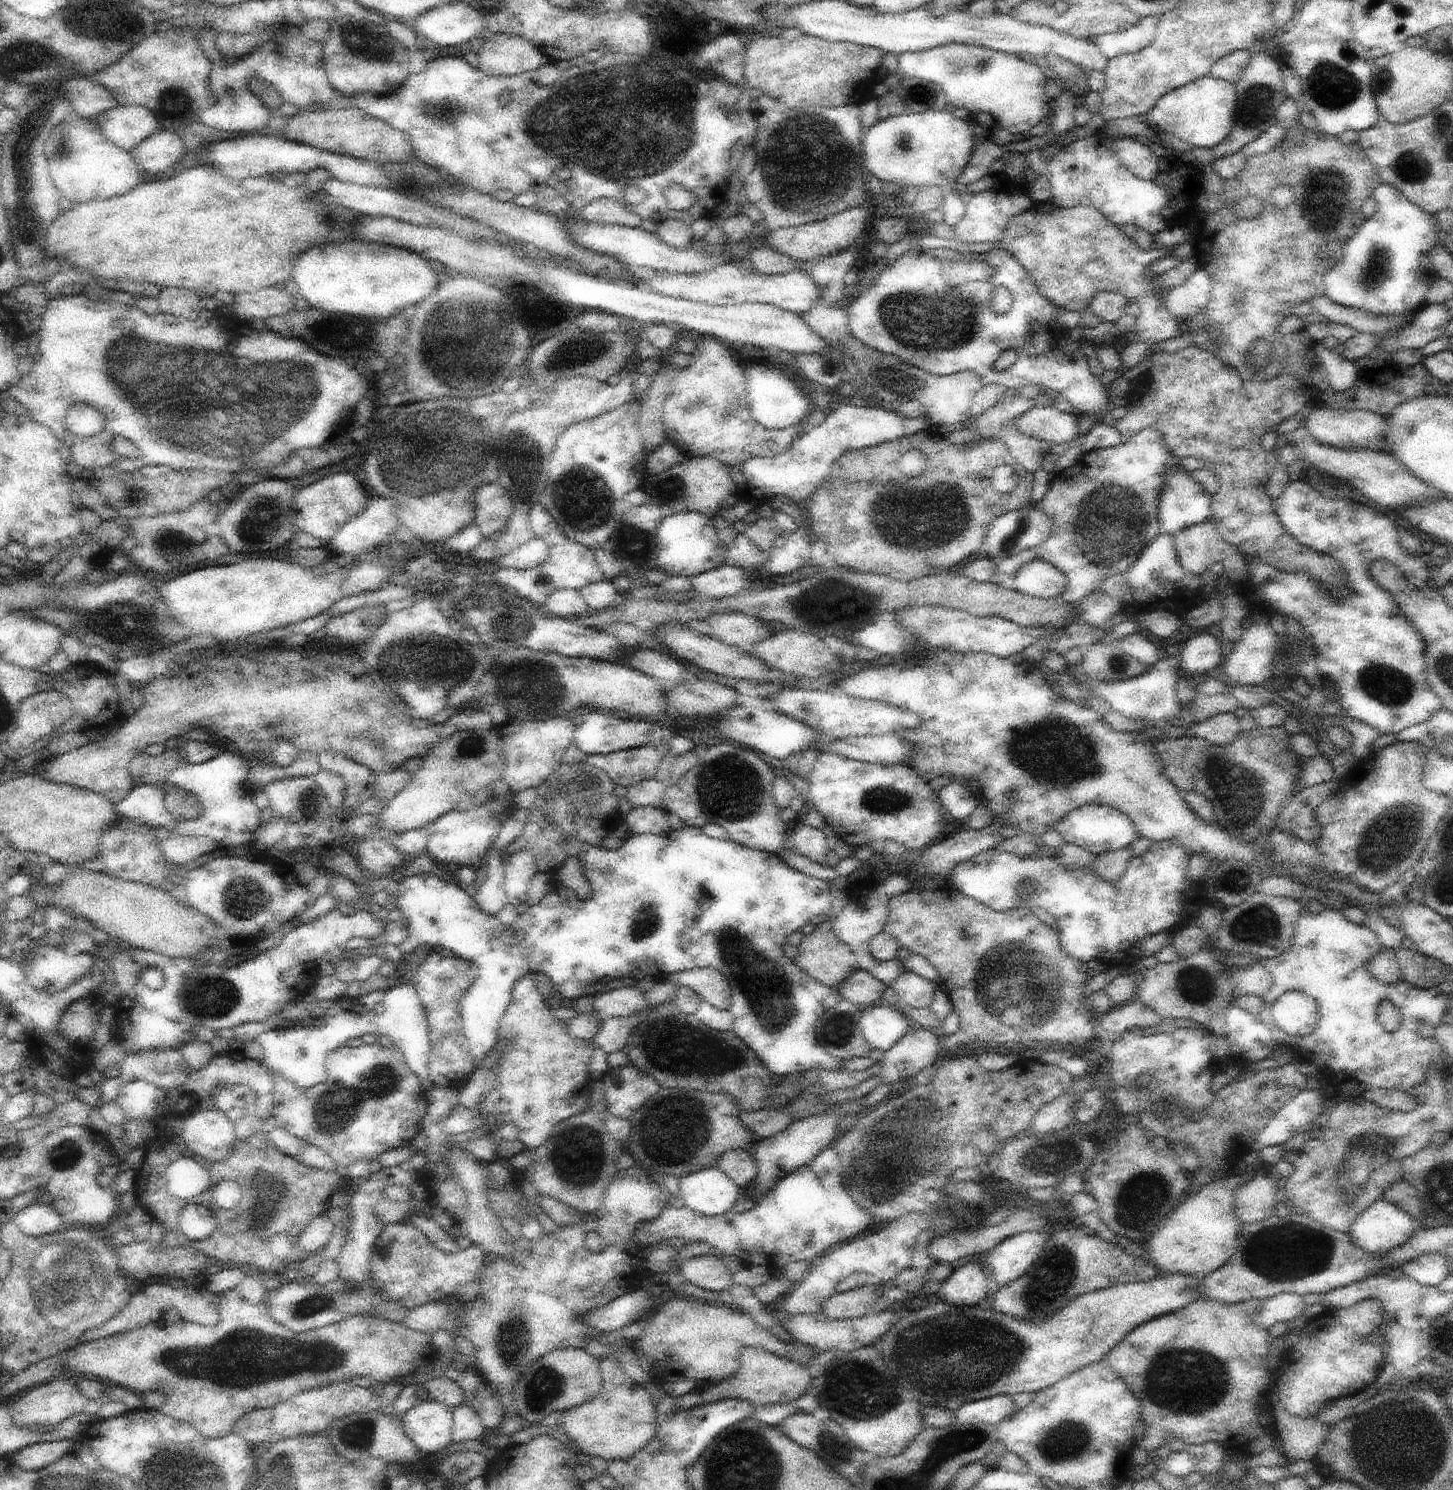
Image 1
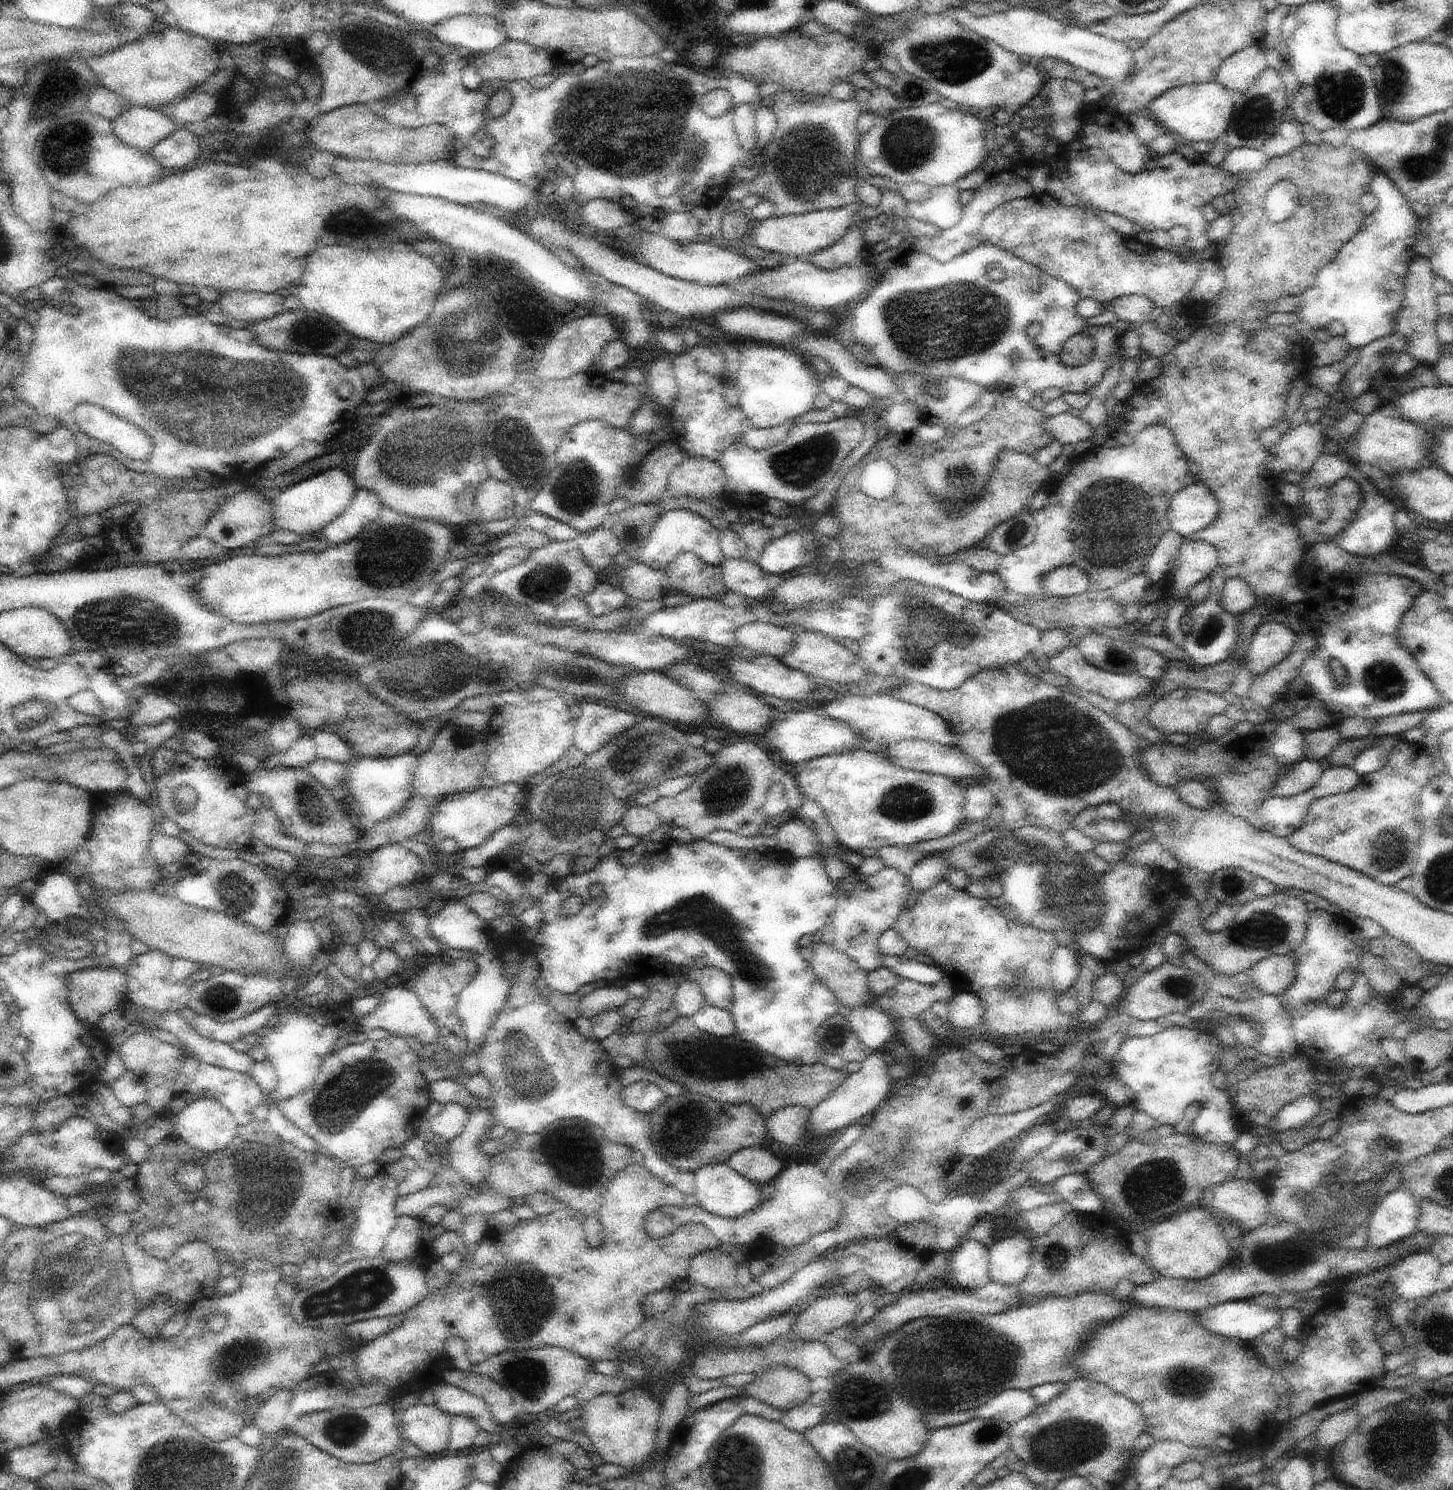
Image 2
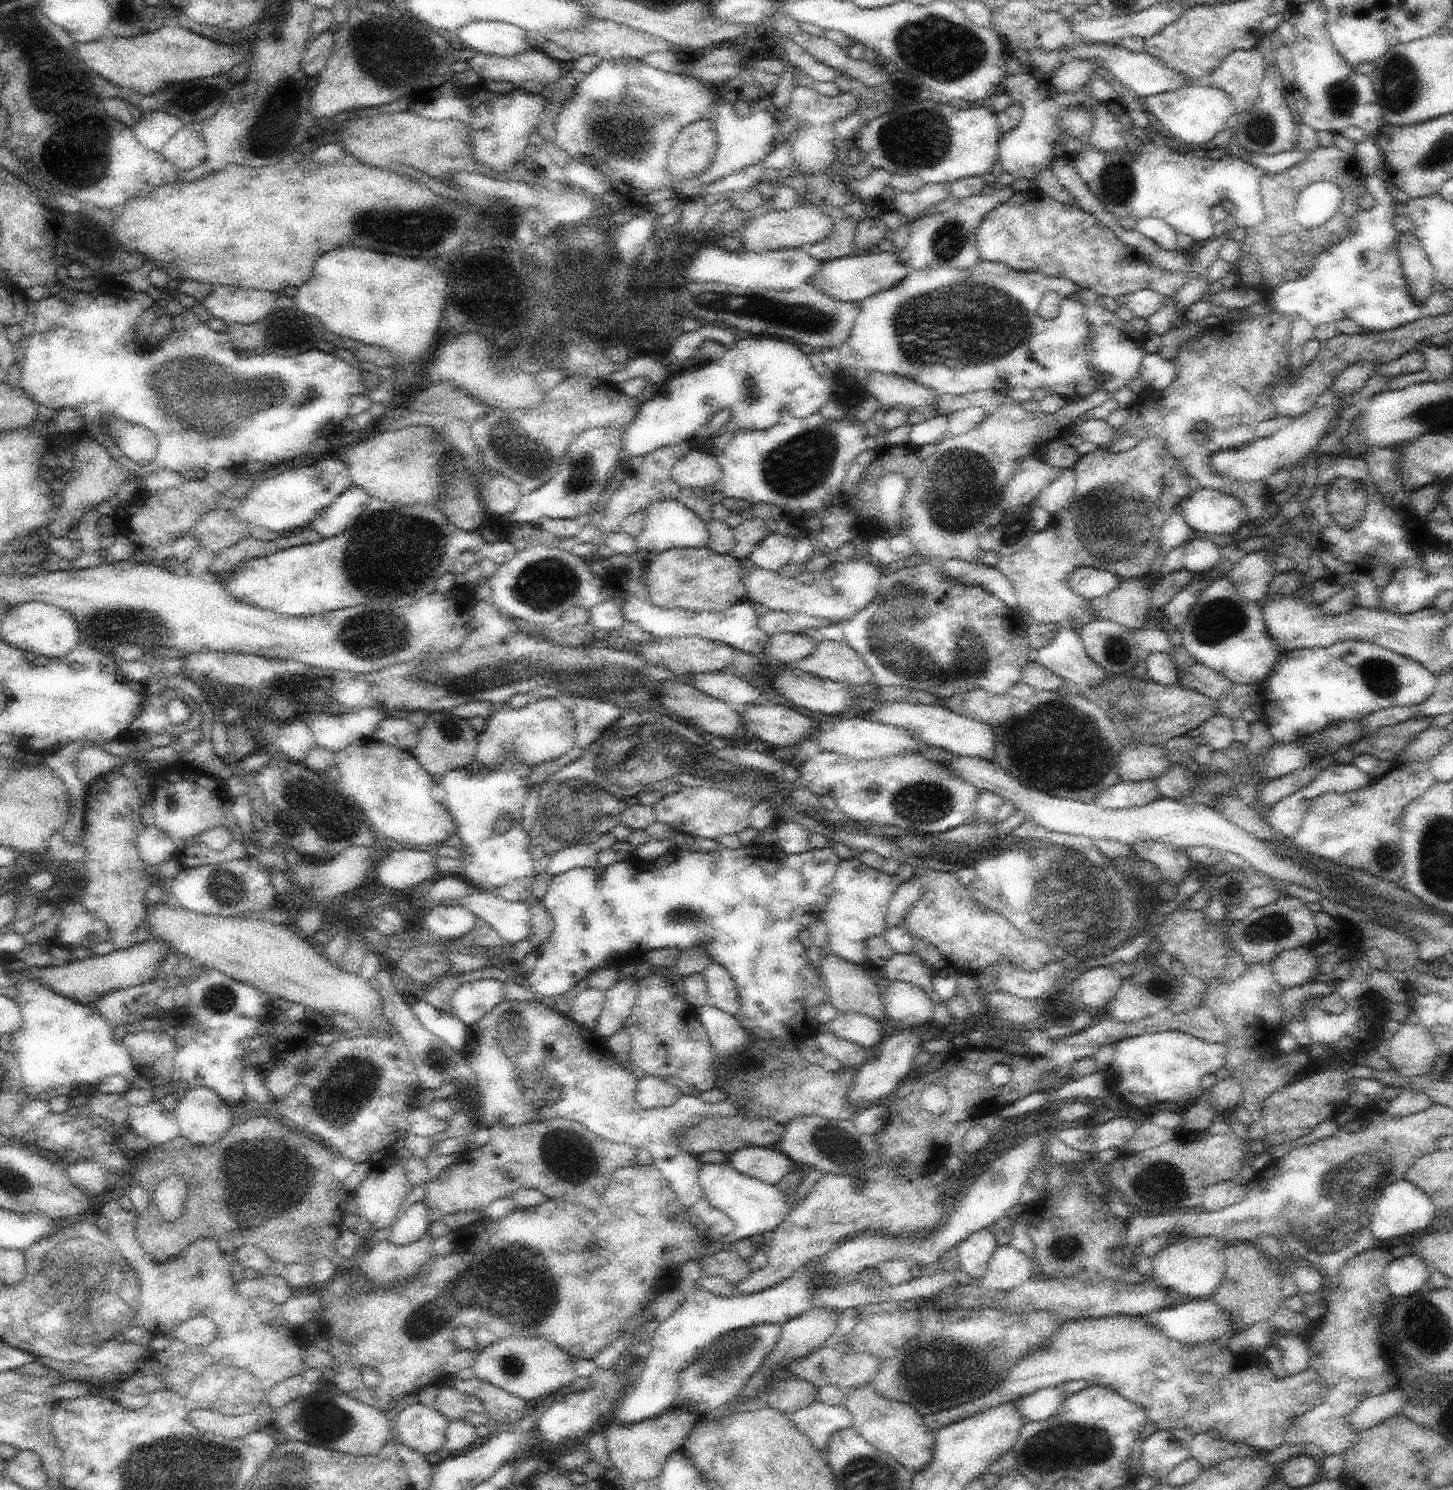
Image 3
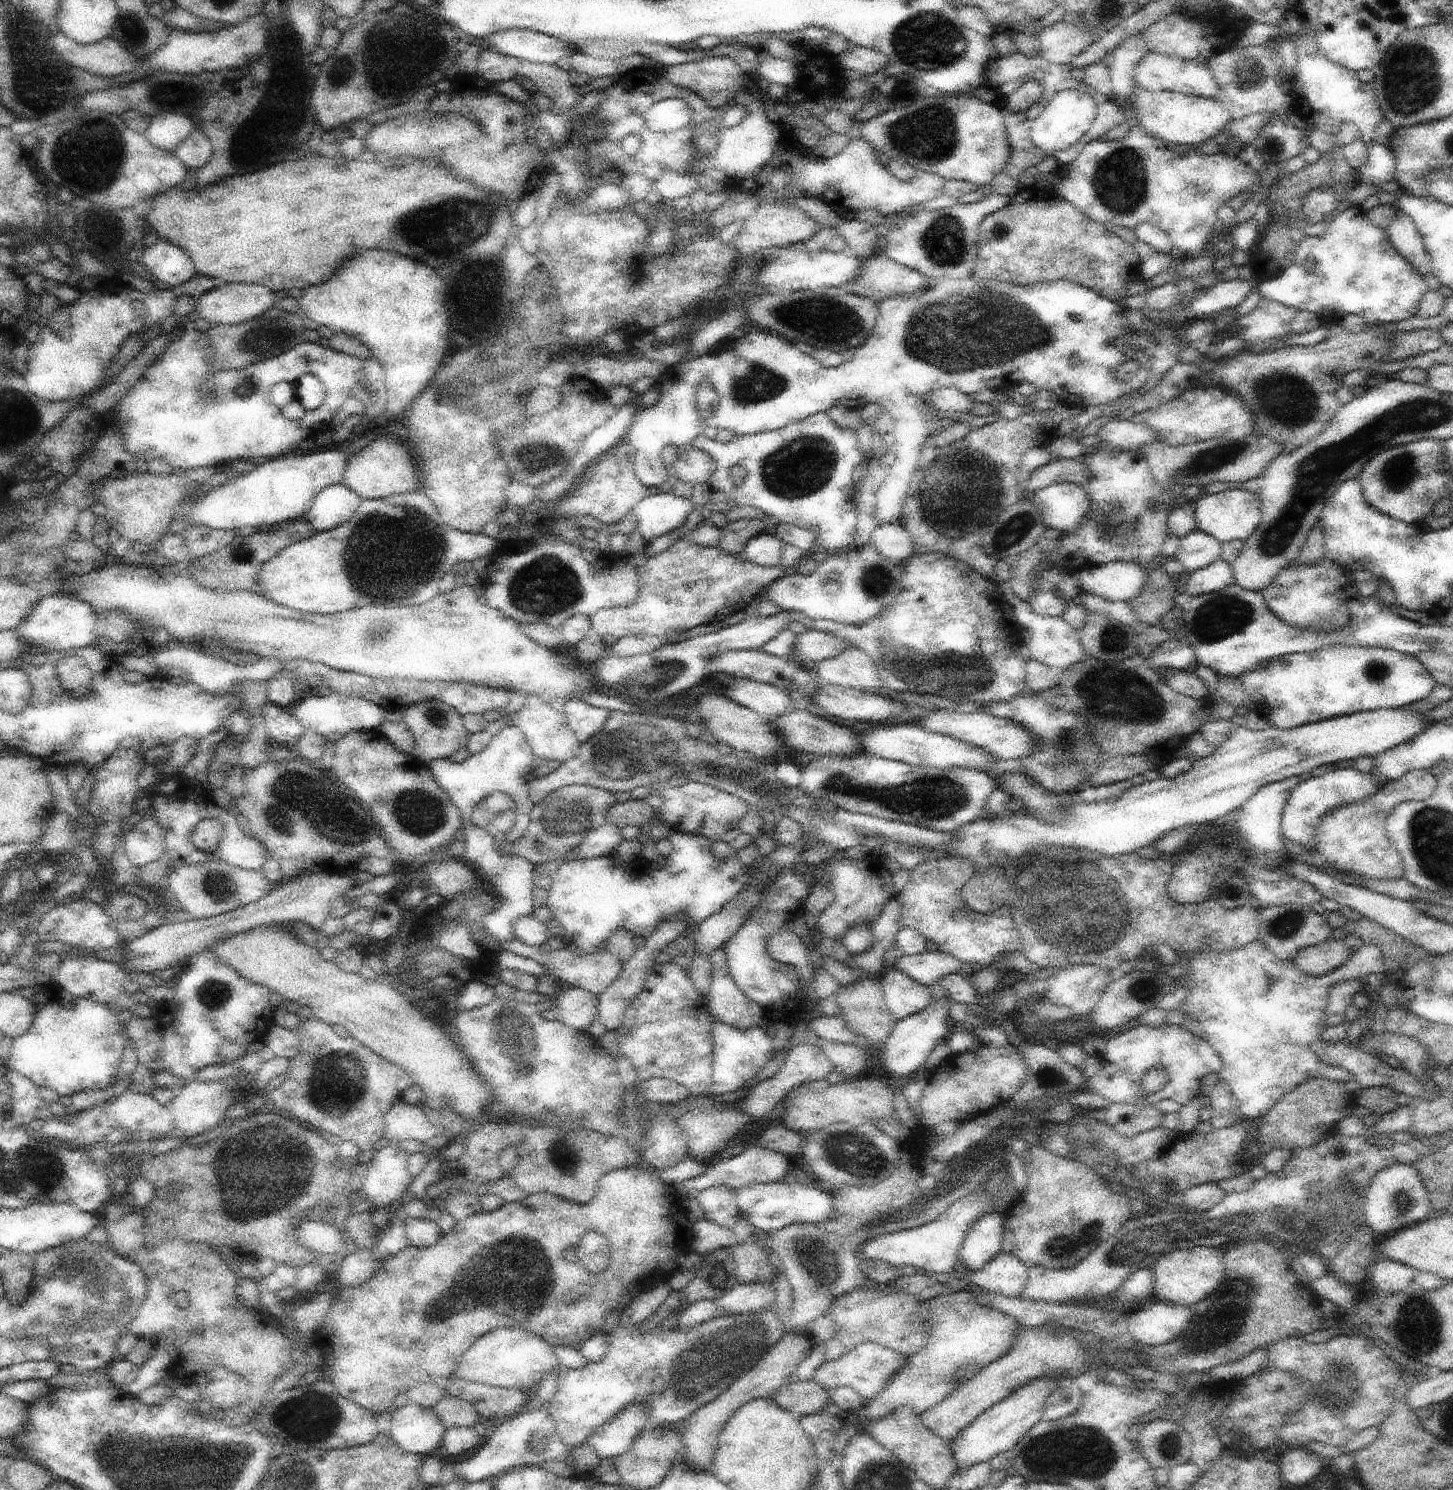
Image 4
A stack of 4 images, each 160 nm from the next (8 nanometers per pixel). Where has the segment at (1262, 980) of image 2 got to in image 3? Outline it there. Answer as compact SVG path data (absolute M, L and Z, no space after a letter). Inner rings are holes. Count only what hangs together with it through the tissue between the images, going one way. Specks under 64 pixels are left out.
M1307 947L1281 952L1270 964L1283 989L1301 987L1312 981L1318 972L1317 954Z

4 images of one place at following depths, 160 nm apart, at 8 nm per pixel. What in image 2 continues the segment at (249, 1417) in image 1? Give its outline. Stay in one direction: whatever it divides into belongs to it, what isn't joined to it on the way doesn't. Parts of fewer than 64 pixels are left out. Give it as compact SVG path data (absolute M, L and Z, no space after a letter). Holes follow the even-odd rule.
M277 1390L254 1414L252 1423L266 1434L276 1434L276 1432L286 1430L286 1414L291 1406L291 1390Z

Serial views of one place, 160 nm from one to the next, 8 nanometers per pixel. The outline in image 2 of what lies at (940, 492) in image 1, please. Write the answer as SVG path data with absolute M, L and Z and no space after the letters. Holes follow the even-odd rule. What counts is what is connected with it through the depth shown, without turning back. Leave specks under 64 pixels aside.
M889 432L862 460L852 466L848 474L845 474L833 499L833 509L827 517L836 517L840 522L840 533L834 539L841 544L842 562L846 568L854 568L856 564L866 562L877 562L887 548L895 545L906 547L926 558L932 555L958 554L964 548L973 550L984 545L1000 523L1030 507L1038 490L1048 489L1054 481L1048 467L1041 465L1031 452L1002 449L981 495L962 510L959 516L944 516L944 506L936 502L936 496L923 479L923 474L919 472L919 462L931 457L937 448L936 442L925 443L910 432ZM869 462L895 466L899 472L899 483L894 496L882 500L873 499L862 490L860 475ZM927 547L929 552L922 552L923 548Z

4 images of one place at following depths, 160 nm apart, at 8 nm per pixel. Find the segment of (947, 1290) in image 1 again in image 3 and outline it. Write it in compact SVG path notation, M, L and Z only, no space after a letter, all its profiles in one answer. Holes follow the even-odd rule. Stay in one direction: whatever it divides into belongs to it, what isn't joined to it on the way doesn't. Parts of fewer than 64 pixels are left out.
M990 1227L973 1232L959 1244L961 1269L969 1277L981 1279L986 1274L990 1259L997 1248L997 1240Z

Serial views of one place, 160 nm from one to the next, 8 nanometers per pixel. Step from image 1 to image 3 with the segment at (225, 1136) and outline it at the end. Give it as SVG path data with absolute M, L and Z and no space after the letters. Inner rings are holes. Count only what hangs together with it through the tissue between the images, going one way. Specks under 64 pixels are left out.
M206 1087L190 1089L179 1098L174 1111L181 1135L197 1145L220 1140L236 1123L230 1107Z

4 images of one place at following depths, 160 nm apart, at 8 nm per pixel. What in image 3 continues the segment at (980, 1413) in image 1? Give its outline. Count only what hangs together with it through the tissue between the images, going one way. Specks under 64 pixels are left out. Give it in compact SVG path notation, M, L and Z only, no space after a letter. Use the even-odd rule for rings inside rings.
M1048 1387L1019 1398L1015 1404L1027 1422L1043 1421L1056 1414L1069 1399L1070 1397L1065 1397L1059 1387Z

